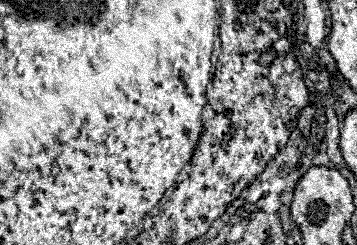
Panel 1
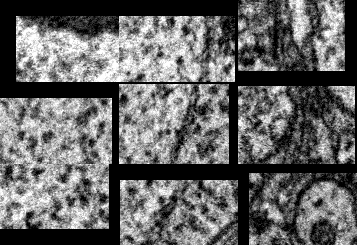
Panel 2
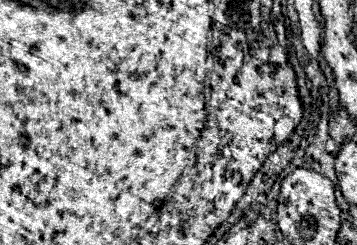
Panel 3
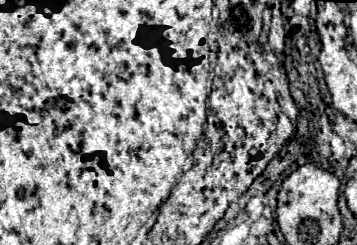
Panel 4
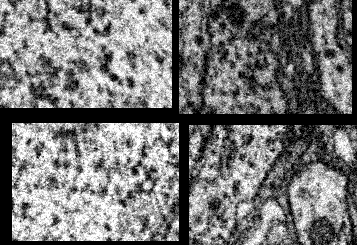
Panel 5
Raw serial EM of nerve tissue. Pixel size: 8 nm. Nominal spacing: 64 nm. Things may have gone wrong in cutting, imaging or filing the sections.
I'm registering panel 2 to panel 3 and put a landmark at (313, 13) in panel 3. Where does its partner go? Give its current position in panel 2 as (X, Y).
(305, 11)

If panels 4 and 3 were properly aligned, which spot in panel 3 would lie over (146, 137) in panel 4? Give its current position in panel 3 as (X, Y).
(147, 137)

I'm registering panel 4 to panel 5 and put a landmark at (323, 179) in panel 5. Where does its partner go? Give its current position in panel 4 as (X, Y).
(315, 179)

